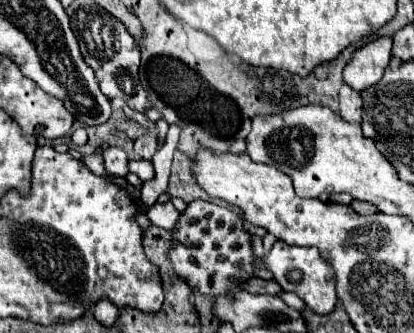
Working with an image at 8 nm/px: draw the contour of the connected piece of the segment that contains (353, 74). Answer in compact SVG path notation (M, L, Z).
M379 37L375 42L359 48L353 60L343 70L343 82L349 84L355 92L363 92L377 84L389 66L393 40L389 37Z

